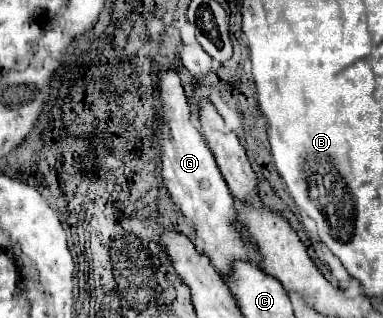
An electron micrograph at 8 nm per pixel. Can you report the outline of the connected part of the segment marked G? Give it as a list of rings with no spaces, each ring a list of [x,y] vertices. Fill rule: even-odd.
[[[161,70],[159,78],[159,116],[161,116],[161,176],[173,198],[181,208],[183,216],[193,224],[197,238],[201,240],[203,254],[209,256],[213,268],[229,278],[233,274],[233,262],[247,260],[251,264],[261,262],[259,248],[247,238],[247,228],[239,226],[237,210],[233,206],[233,196],[223,180],[213,152],[207,148],[205,138],[189,120],[189,104],[175,70]]]

